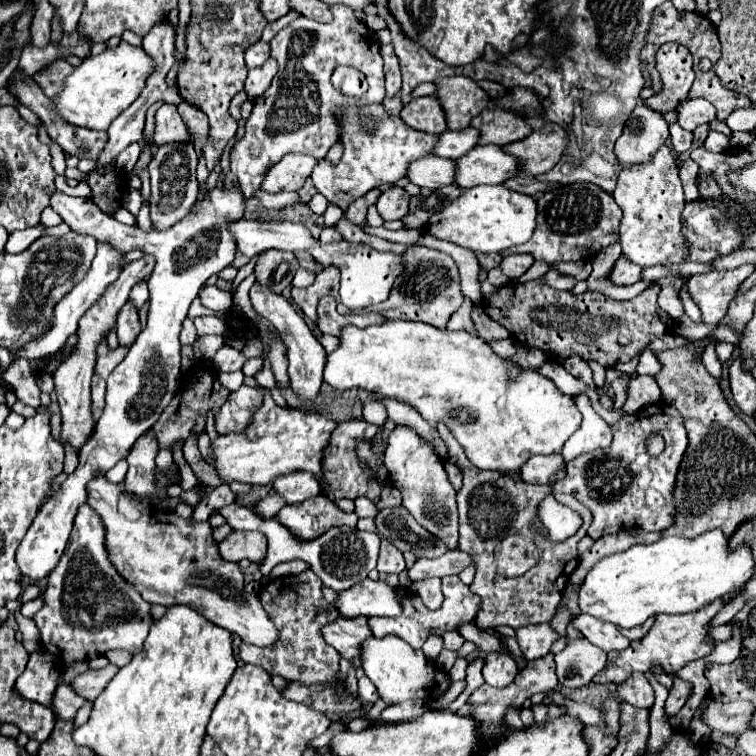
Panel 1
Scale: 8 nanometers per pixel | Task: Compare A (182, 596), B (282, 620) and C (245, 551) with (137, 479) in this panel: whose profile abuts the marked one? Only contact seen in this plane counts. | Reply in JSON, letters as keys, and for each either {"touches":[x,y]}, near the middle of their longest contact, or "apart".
{"A":{"touches":[132,493]},"B":"apart","C":"apart"}

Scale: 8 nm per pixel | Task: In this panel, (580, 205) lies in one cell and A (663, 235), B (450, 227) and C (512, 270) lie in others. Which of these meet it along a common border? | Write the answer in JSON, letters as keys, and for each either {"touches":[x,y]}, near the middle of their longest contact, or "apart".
{"A":{"touches":[621,215]},"B":{"touches":[531,234]},"C":{"touches":[520,253]}}

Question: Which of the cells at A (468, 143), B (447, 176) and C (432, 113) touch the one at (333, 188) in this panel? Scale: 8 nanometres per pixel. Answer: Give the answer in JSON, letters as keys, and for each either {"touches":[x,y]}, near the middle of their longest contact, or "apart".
{"A":{"touches":[435,143]},"B":{"touches":[414,161]},"C":{"touches":[416,129]}}

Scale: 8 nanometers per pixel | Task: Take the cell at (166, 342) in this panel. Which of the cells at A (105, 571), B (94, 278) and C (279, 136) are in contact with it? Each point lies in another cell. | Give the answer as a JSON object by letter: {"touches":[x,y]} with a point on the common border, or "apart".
{"A":{"touches":[67,540]},"B":{"touches":[110,246]},"C":{"touches":[241,190]}}

